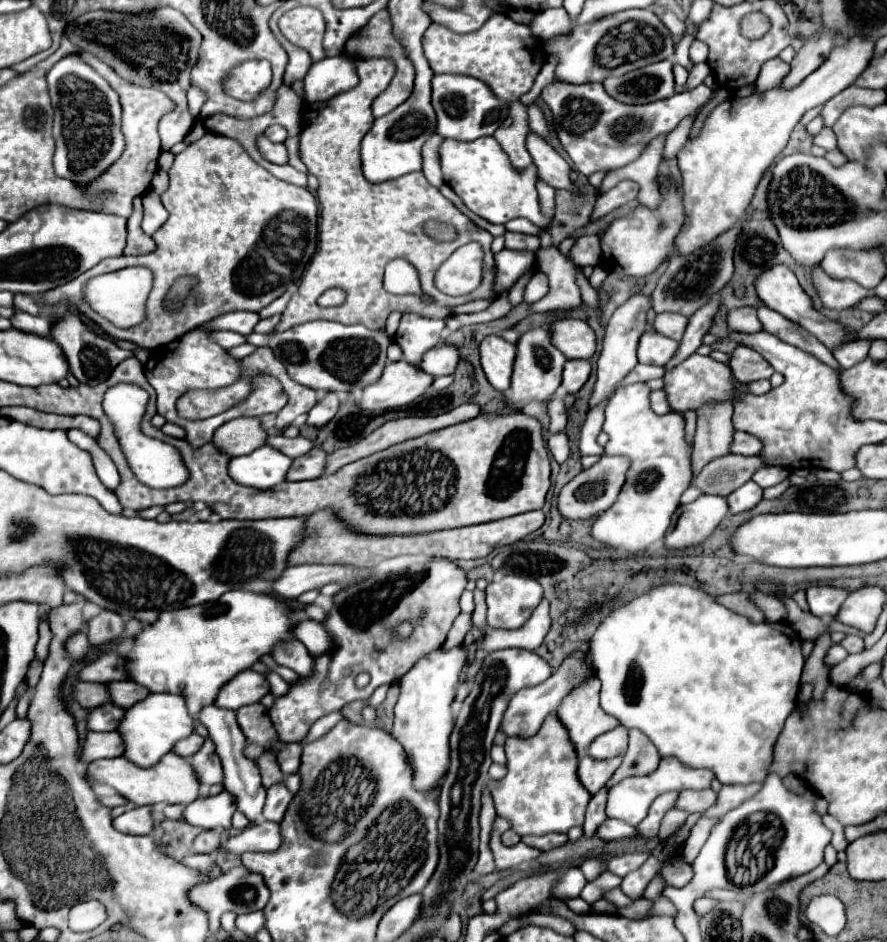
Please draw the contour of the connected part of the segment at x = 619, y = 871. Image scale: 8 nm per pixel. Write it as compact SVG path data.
M635 853L635 855L617 855L613 859L607 861L607 869L619 877L625 877L627 873L639 869L645 861L647 861L649 855L645 853Z

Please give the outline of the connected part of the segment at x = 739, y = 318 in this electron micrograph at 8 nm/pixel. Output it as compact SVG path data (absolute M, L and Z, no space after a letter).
M741 307L741 309L729 311L727 323L729 323L729 329L737 331L737 333L747 333L749 335L749 333L763 331L761 321L757 319L757 309L753 309L753 307Z

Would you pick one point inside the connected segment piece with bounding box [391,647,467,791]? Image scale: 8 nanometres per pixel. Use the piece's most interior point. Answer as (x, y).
(424, 719)

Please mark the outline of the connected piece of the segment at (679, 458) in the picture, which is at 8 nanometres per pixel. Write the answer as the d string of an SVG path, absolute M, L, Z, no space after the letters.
M645 383L617 389L605 407L603 423L603 431L609 435L605 453L627 457L631 467L615 505L597 517L591 535L615 549L625 549L631 555L639 555L651 543L663 539L671 515L679 505L679 497L693 479L693 443L687 443L685 439L685 419L679 413L653 413L649 395L651 389Z

